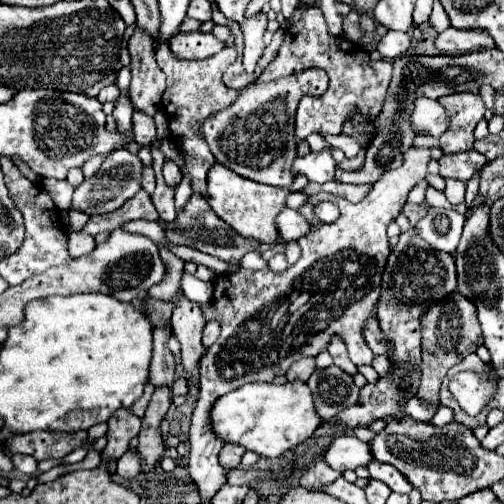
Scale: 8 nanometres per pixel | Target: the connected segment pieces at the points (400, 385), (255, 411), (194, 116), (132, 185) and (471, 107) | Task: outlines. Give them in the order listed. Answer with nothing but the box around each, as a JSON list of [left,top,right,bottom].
[[336,230,456,432],[210,380,322,458],[158,44,238,194],[70,150,142,214],[438,92,484,154]]

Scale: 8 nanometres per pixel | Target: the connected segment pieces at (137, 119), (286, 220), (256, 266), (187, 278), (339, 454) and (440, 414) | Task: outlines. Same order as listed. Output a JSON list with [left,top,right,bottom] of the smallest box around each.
[[134,112,156,146],[276,208,310,240],[240,252,266,270],[182,272,212,304],[324,436,372,472],[430,406,452,426]]

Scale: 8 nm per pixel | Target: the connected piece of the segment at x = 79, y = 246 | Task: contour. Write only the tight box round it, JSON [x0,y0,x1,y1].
[68,232,96,258]

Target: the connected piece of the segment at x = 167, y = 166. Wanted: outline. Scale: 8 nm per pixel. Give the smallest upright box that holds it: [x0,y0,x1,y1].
[164,160,182,186]

